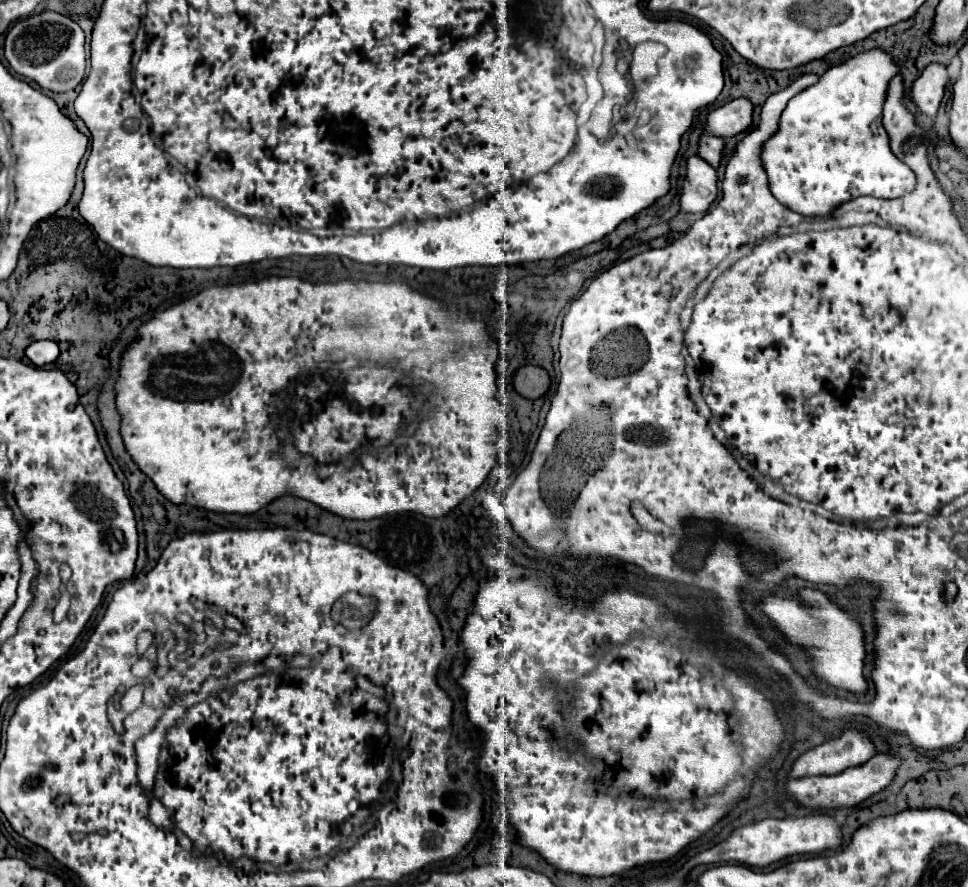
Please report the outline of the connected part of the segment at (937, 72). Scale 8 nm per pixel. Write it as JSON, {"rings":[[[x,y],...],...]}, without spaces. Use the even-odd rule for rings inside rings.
{"rings":[[[930,63],[924,69],[924,73],[916,79],[912,87],[912,99],[918,105],[918,109],[924,111],[928,117],[936,117],[948,81],[948,69],[942,63]]]}

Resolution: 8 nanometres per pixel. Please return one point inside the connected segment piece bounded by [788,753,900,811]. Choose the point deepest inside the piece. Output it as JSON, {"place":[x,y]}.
{"place":[847,788]}

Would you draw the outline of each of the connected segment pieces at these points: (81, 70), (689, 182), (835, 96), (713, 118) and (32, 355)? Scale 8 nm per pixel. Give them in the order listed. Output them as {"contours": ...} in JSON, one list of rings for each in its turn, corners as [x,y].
{"contours":[[[[42,11],[16,21],[6,35],[4,55],[16,73],[54,93],[64,93],[78,87],[86,75],[84,31],[70,17],[54,11]]],[[[694,155],[688,159],[686,179],[682,183],[680,211],[686,213],[702,213],[710,207],[710,203],[718,195],[718,173],[712,165],[708,165],[702,157]]],[[[882,49],[858,53],[848,61],[830,67],[816,85],[798,93],[782,113],[778,133],[762,149],[762,165],[768,173],[774,197],[802,215],[830,215],[834,207],[854,197],[872,195],[878,199],[896,199],[912,193],[916,175],[890,149],[890,137],[882,125],[882,107],[890,79],[900,73],[894,57]]],[[[734,99],[708,115],[706,129],[716,137],[734,137],[752,127],[752,113],[754,105],[748,99]]],[[[34,341],[26,349],[26,357],[38,367],[54,363],[58,359],[58,355],[60,355],[60,349],[58,349],[56,341]]]]}

